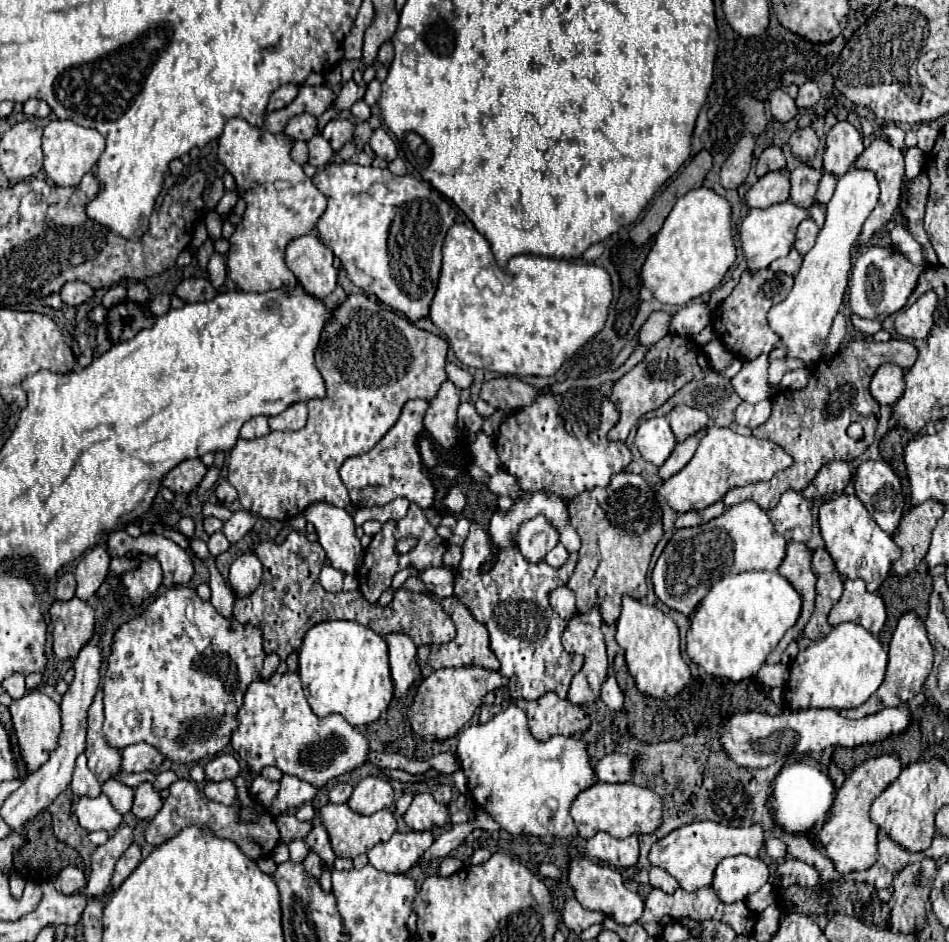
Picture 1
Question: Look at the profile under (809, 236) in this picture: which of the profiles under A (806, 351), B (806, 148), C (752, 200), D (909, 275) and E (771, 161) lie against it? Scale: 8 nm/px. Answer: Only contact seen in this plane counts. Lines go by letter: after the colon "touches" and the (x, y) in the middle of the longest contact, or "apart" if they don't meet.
A: touches (814, 243)
B: apart
C: apart
D: apart
E: apart

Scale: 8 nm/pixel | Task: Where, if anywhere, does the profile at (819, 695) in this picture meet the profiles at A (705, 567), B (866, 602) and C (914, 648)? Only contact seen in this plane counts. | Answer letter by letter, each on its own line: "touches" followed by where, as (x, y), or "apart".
A: apart
B: touches (858, 624)
C: touches (875, 690)

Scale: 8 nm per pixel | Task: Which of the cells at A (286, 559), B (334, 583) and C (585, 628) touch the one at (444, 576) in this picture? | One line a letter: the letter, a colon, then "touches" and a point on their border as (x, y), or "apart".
A: touches (432, 595)
B: apart
C: apart

